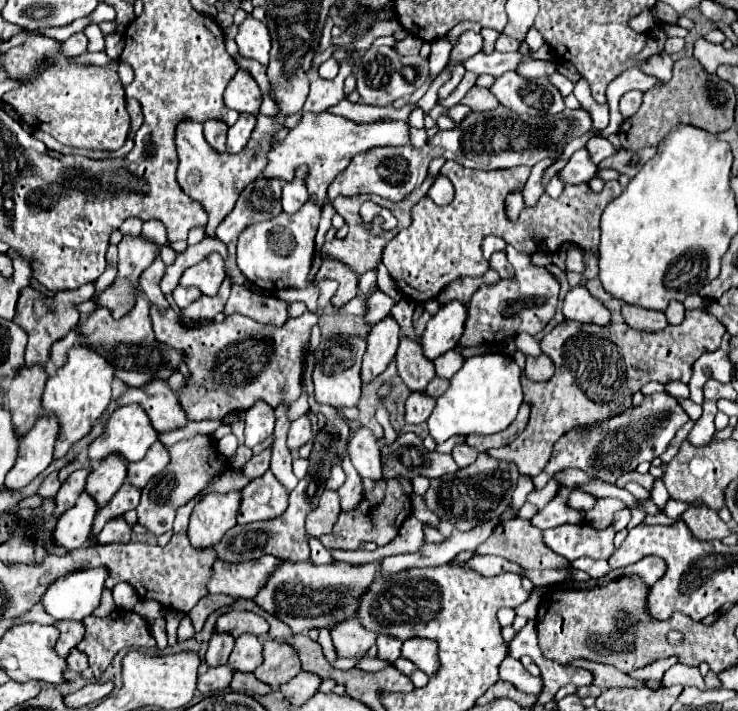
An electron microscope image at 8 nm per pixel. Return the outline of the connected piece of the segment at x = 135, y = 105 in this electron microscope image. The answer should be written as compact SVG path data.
M128 98L128 114L130 114L130 118L132 118L132 124L130 124L130 136L134 138L134 136L136 136L136 132L138 132L138 128L140 128L140 126L142 126L142 122L144 122L142 106L140 106L140 102L138 102L138 100Z

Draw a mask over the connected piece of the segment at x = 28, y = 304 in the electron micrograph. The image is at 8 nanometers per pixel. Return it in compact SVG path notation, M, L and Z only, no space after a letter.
M86 284L76 292L58 292L52 298L40 294L40 290L34 290L30 286L26 286L20 292L18 304L16 304L16 316L14 322L26 330L28 334L28 346L26 346L26 362L28 364L46 364L48 356L50 356L50 346L66 336L76 322L80 322L80 312L78 312L78 304L90 300L94 294L94 284Z

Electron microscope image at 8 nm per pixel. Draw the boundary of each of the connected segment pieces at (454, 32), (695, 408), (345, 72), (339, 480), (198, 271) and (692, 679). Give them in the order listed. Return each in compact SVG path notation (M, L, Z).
M460 22L460 24L456 24L448 34L446 34L446 38L450 40L450 42L454 42L454 38L458 38L462 32L466 32L468 30L473 30L477 33L481 31L482 27L478 23L473 23L473 22Z
M682 398L682 400L678 400L678 402L680 402L680 406L684 408L684 412L686 412L692 420L696 420L696 418L702 416L702 406L694 404L690 398Z
M348 58L348 60L340 62L340 72L336 78L312 80L310 94L308 94L308 100L306 100L302 112L324 112L330 106L334 106L336 102L340 102L344 98L344 80L346 80L346 76L350 76L354 72L354 68L356 66L354 66L352 58Z
M334 466L332 472L330 472L330 478L326 482L326 488L328 490L338 490L344 484L344 480L346 480L346 474L342 472L342 468L340 466Z
M210 254L204 262L198 262L196 266L188 268L182 274L180 284L182 286L196 286L196 288L202 290L202 294L214 296L224 278L226 278L226 274L224 274L222 256L220 254Z
M674 664L670 670L666 670L664 678L660 680L662 686L674 686L674 684L680 684L680 686L694 686L694 688L700 688L700 690L706 690L706 684L704 684L704 678L700 674L698 668L692 668L692 666L684 666L684 664Z

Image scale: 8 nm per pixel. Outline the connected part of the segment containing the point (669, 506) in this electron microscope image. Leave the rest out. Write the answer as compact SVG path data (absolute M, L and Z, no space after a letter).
M670 498L666 503L663 513L668 517L677 520L688 507L688 504L685 502Z

